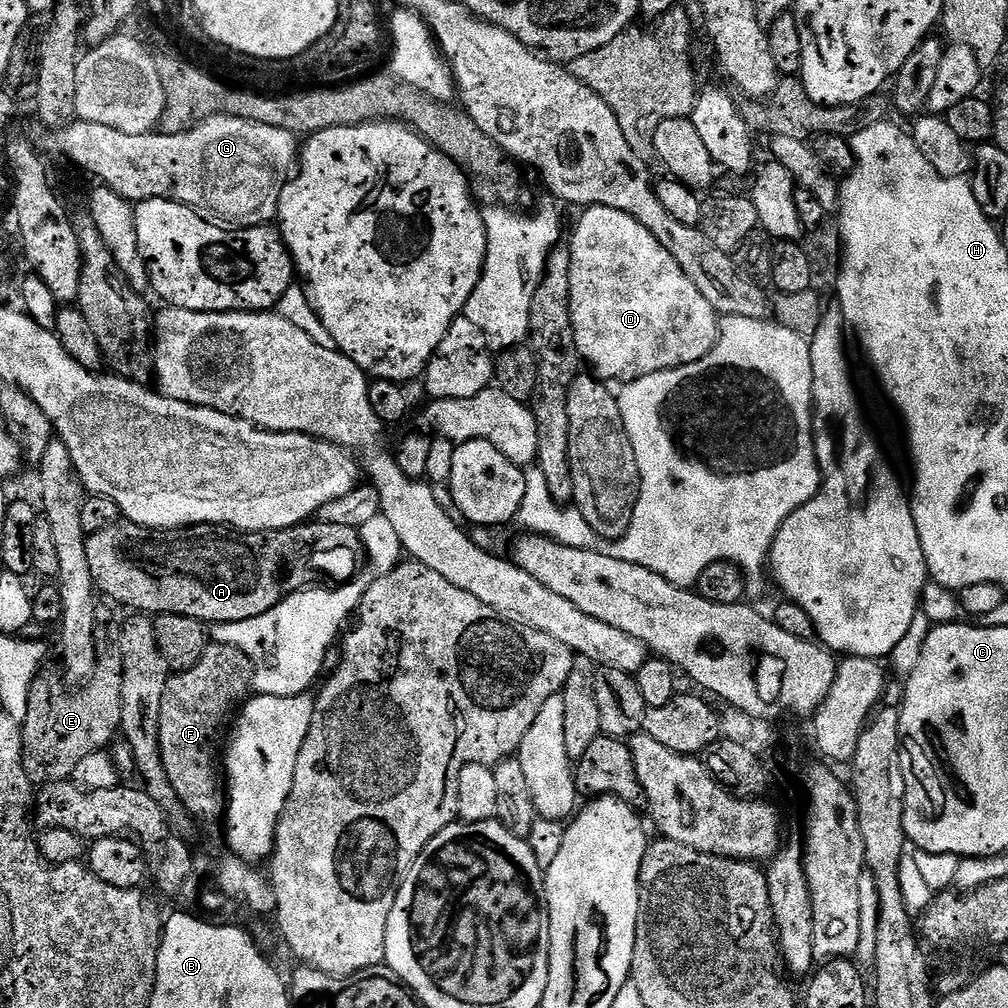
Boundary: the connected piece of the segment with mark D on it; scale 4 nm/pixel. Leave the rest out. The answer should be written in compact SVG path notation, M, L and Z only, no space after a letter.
M594 206L583 209L579 214L581 215L580 221L577 222L576 229L572 232L572 241L570 241L572 250L570 258L570 310L572 311L572 329L576 332L576 345L580 351L581 361L587 367L589 364L593 368L589 369L605 382L613 382L612 380L627 382L662 370L681 368L706 358L706 354L710 354L710 350L716 345L717 336L720 335L721 317L714 310L714 306L710 306L710 302L706 302L702 290L698 290L698 286L694 286L694 282L690 282L690 278L686 278L682 266L678 266L678 262L674 262L674 254L670 254L670 250L666 250L666 246L662 246L662 242L658 242L658 238L654 238L654 234L650 234L650 230L646 230L646 226L642 226L642 222L638 222L622 210L614 210L610 206Z

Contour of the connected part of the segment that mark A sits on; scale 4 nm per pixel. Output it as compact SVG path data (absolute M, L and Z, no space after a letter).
M121 519L114 526L106 530L98 530L88 536L86 542L86 562L90 562L90 574L96 583L97 593L109 596L120 604L132 608L136 614L182 614L186 618L198 618L206 626L217 624L229 624L230 622L246 622L246 618L258 618L258 614L266 614L274 610L294 592L303 592L305 588L315 585L325 576L328 582L347 582L357 575L365 567L366 553L364 543L360 541L359 531L350 526L330 526L319 522L305 522L295 524L292 528L283 528L277 532L240 532L228 537L227 531L221 530L215 524L194 524L190 528L143 528L141 524L132 524L129 520Z

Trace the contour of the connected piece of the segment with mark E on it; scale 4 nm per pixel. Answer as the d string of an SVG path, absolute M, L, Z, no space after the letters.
M115 651L99 653L96 662L96 673L92 675L91 680L87 684L83 685L79 690L71 696L69 685L62 679L61 673L48 672L49 670L41 671L40 675L37 676L36 680L30 686L30 698L28 699L28 709L26 710L26 718L22 722L22 731L24 734L24 769L28 772L33 782L39 782L41 785L48 784L51 780L66 780L69 779L74 770L74 766L78 766L78 762L82 762L82 758L87 758L90 754L95 752L105 751L109 746L108 743L112 739L117 739L118 733L120 732L120 719L122 718L122 666L120 665L119 655Z

